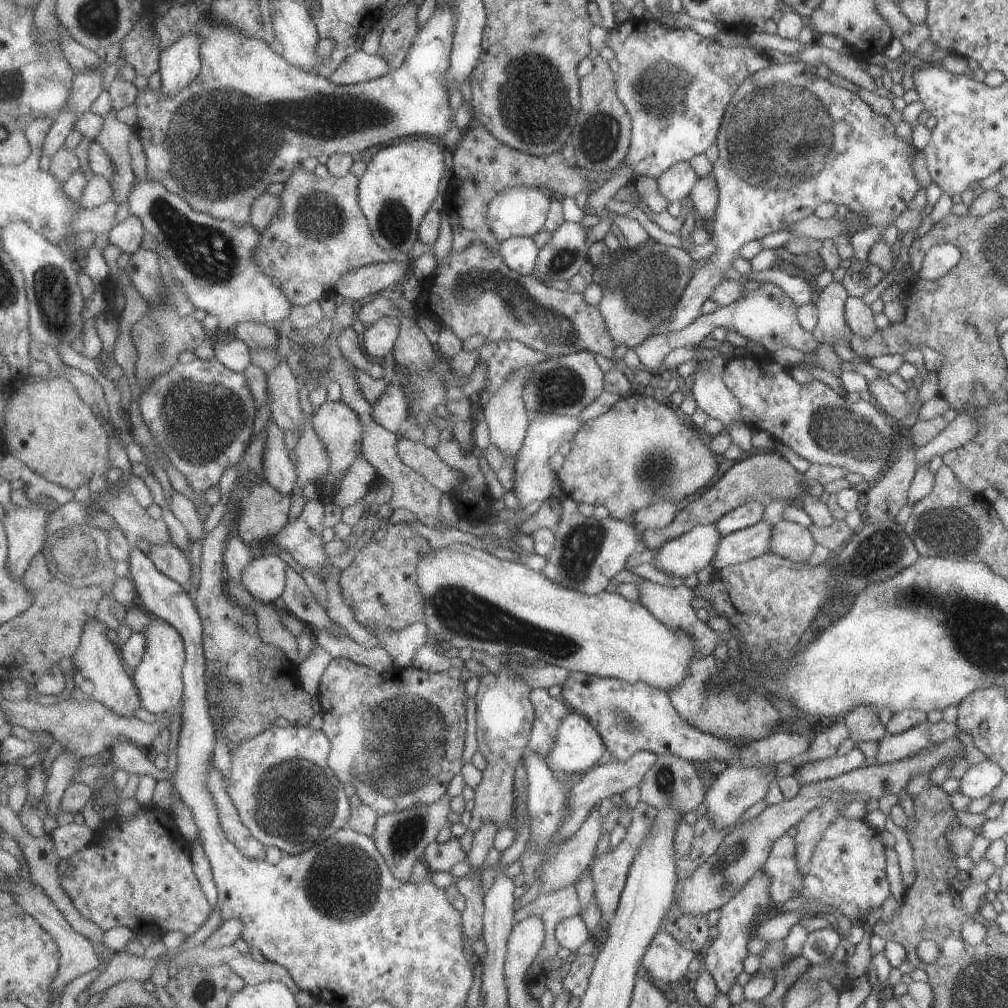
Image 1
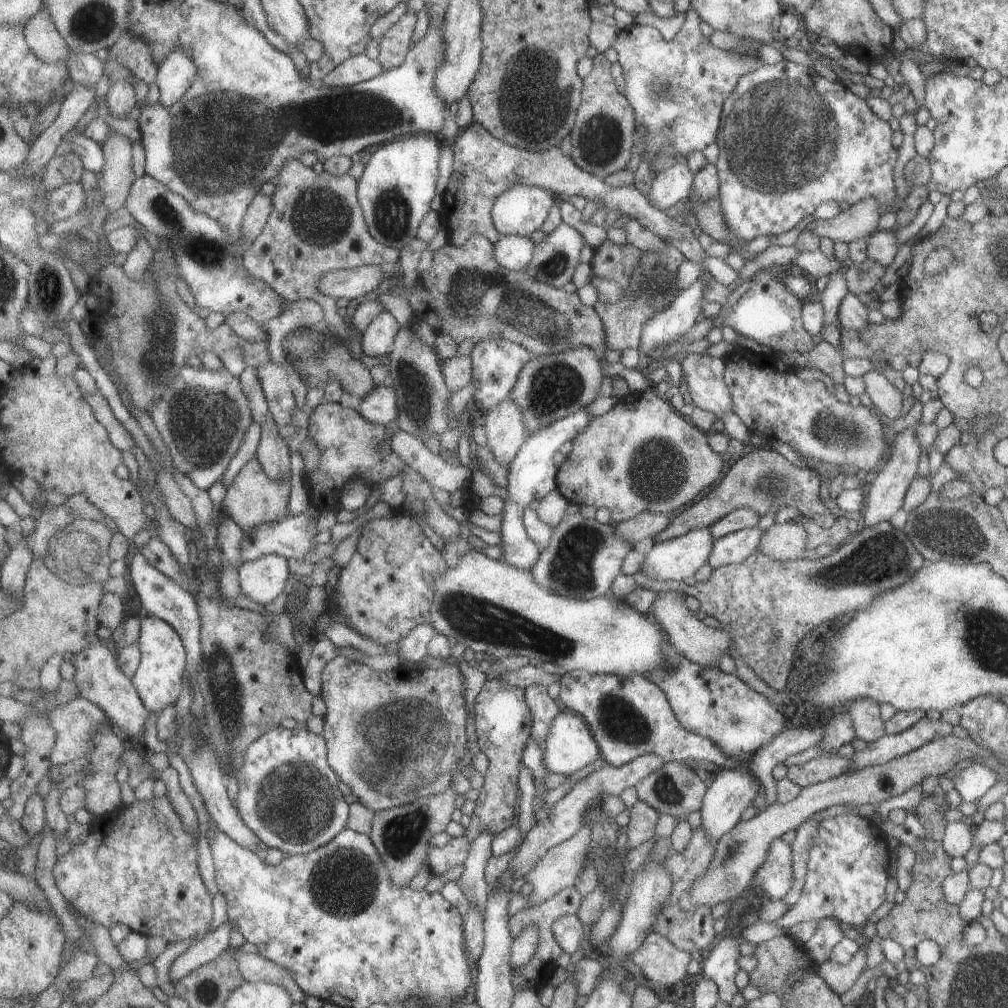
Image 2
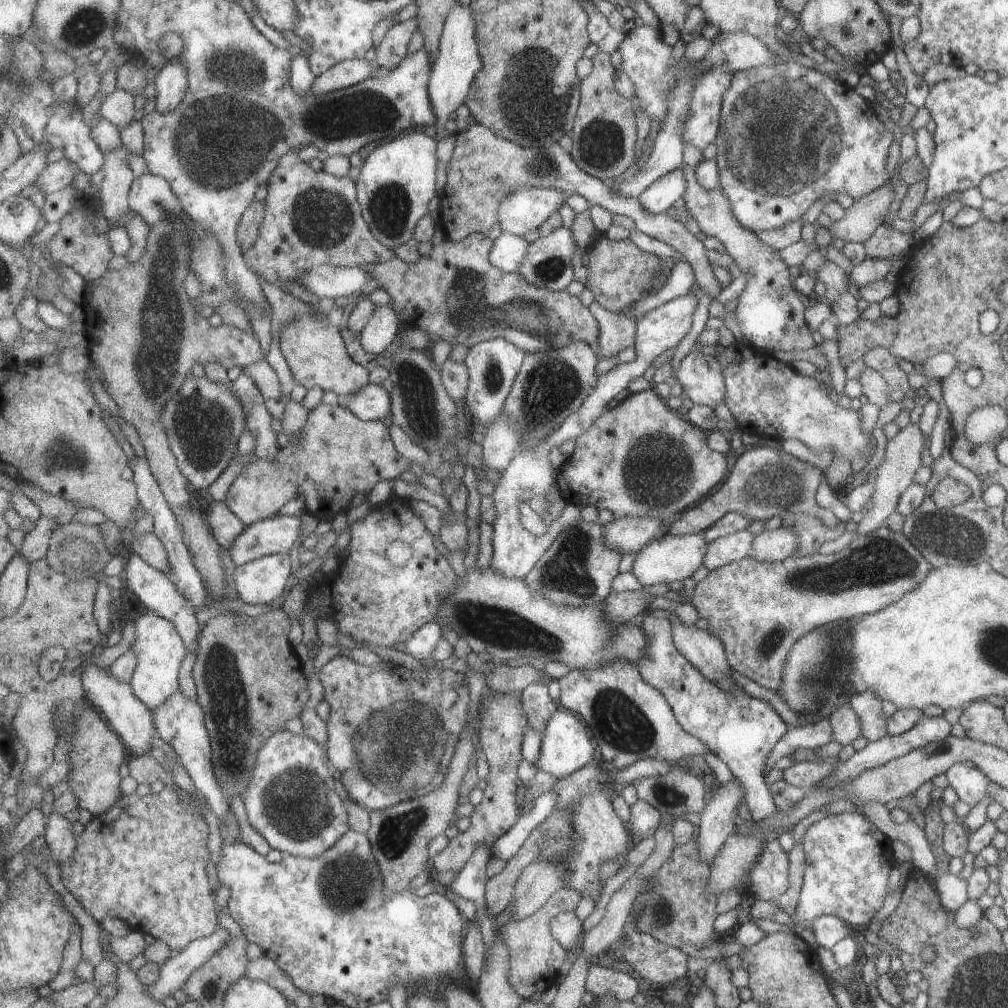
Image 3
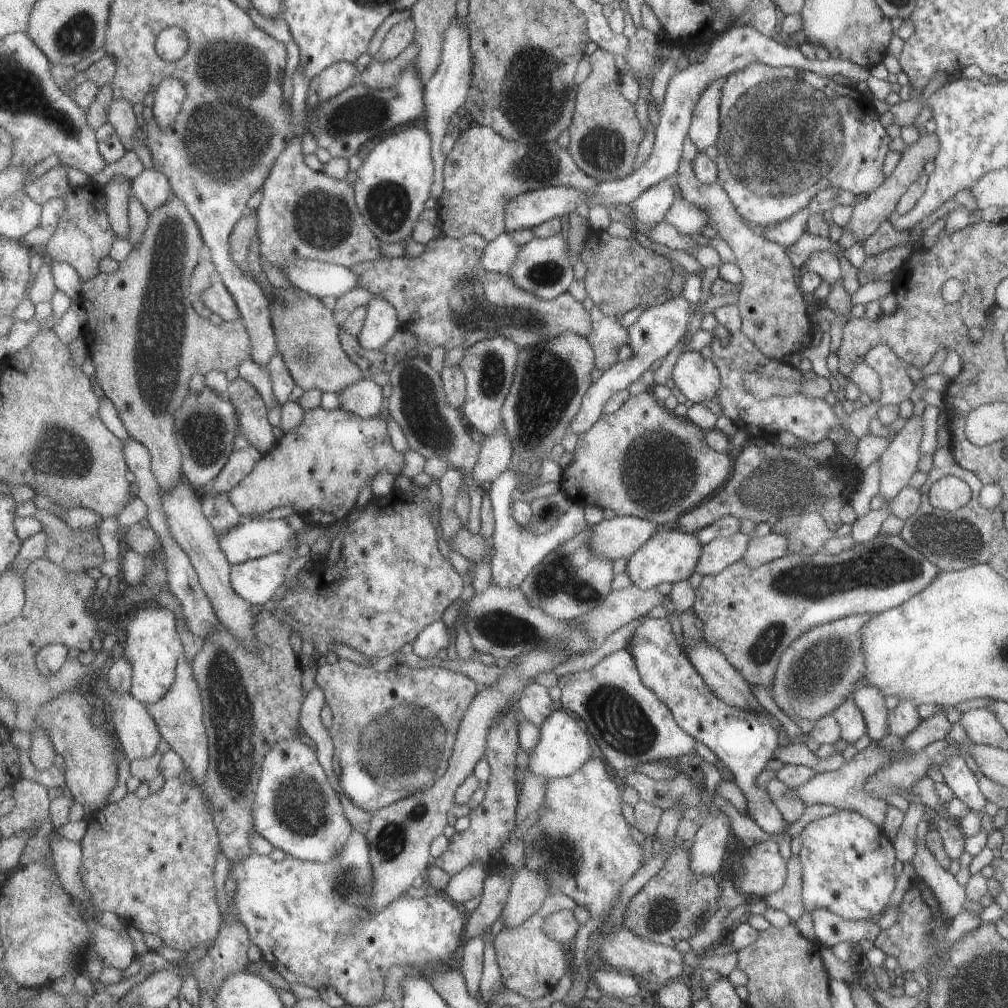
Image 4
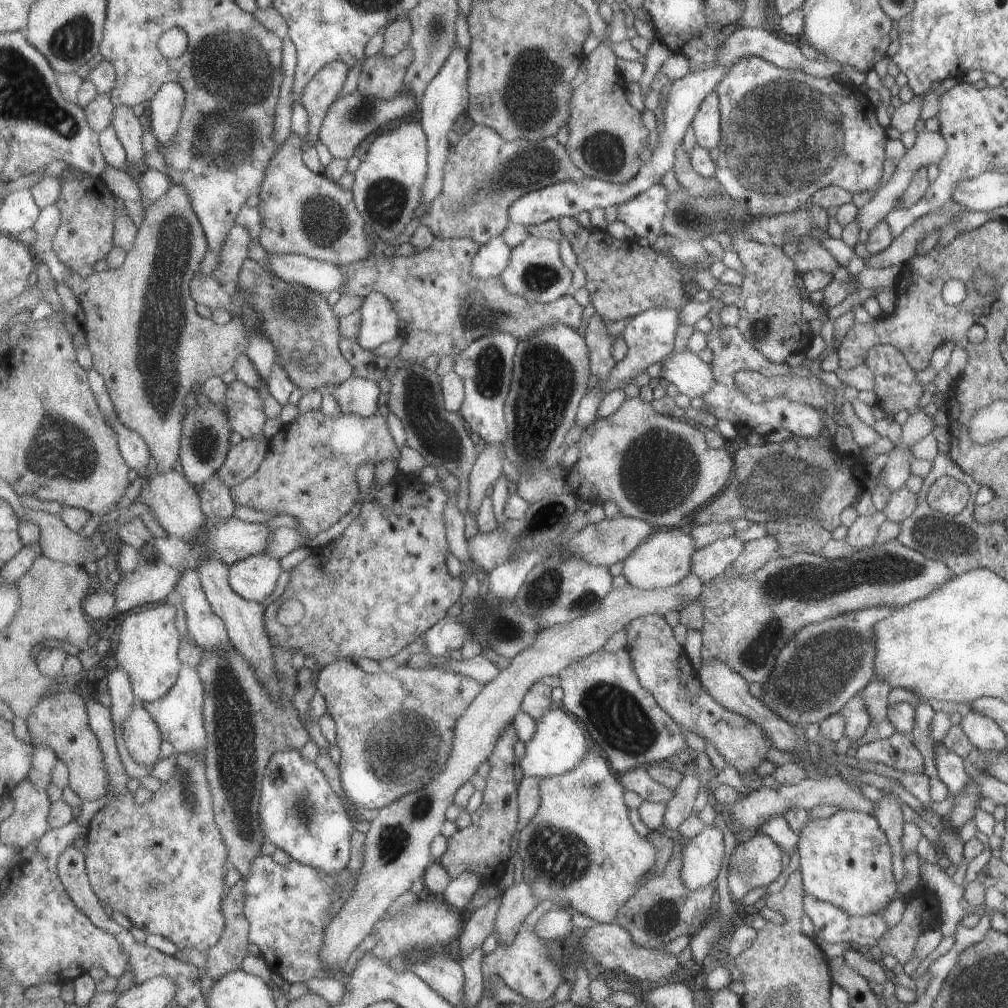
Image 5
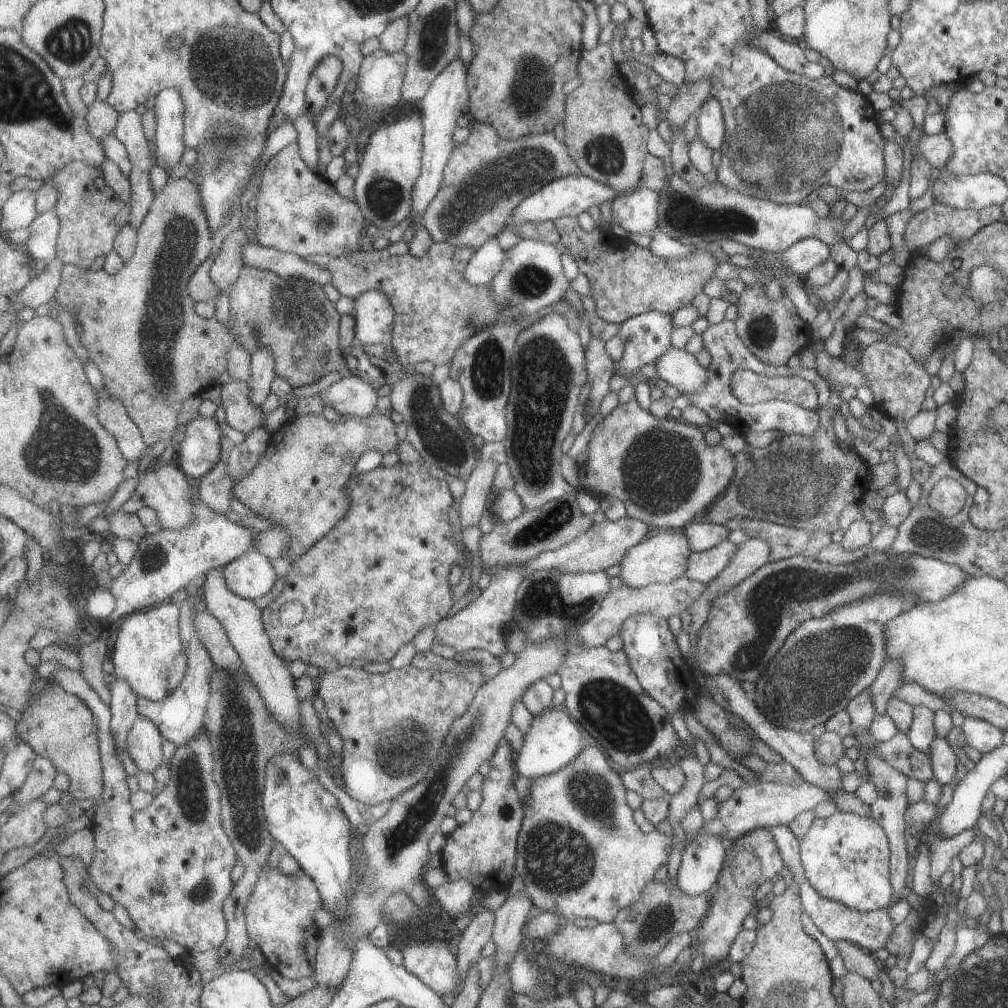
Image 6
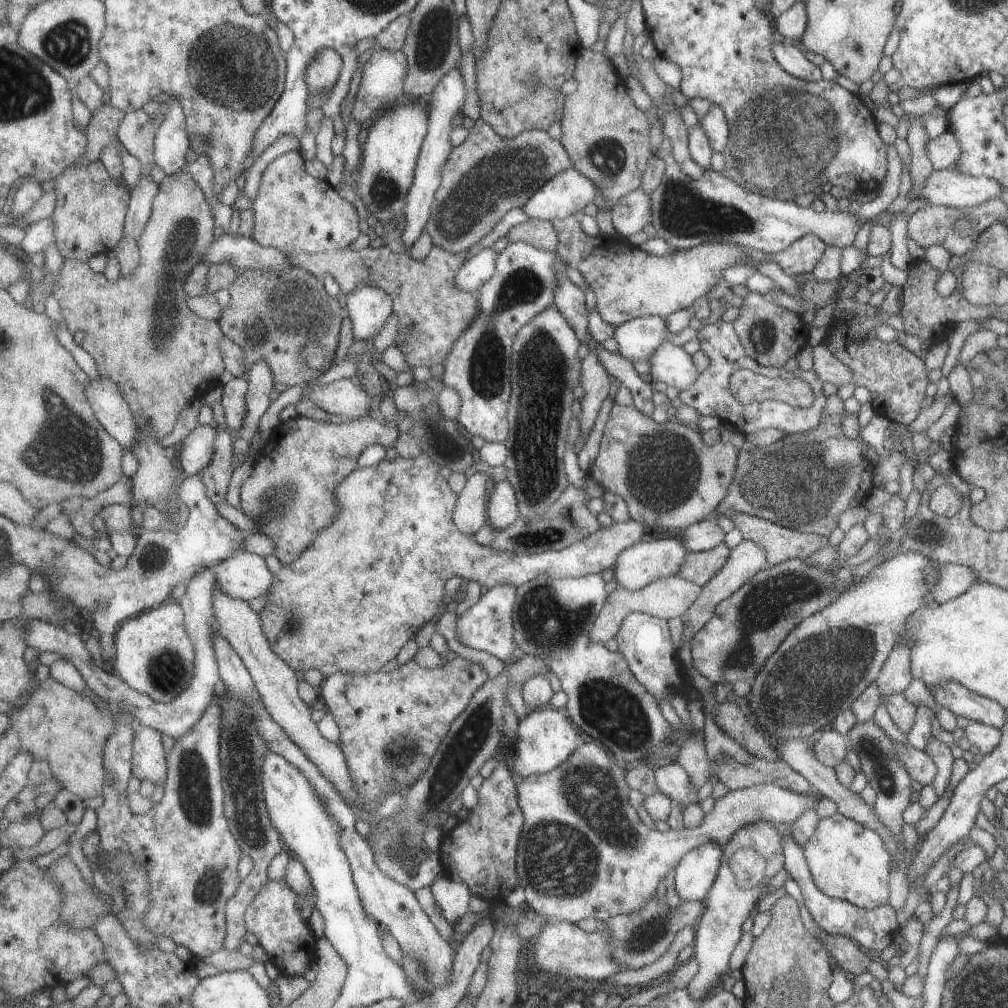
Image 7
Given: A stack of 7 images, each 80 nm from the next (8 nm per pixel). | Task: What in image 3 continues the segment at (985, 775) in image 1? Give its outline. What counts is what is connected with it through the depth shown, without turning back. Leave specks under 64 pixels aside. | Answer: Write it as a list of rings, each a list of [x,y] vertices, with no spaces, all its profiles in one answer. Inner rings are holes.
[[[956,762],[947,768],[945,775],[948,786],[967,806],[975,806],[986,795],[989,780],[977,767]]]

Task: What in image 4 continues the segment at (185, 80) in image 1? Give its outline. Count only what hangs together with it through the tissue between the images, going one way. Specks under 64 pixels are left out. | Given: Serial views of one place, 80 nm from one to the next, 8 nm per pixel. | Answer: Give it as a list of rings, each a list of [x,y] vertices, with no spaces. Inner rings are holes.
[[[164,78],[154,94],[153,120],[162,129],[173,125],[182,112],[187,95],[186,84],[181,79]]]

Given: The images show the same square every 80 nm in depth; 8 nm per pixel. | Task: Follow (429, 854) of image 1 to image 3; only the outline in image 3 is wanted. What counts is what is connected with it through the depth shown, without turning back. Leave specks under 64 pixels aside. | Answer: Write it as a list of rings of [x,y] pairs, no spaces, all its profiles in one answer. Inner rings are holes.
[[[487,688],[482,698],[479,712],[478,744],[481,755],[485,756],[489,763],[489,774],[486,778],[488,785],[482,790],[483,796],[475,805],[472,812],[471,823],[466,831],[459,832],[450,839],[449,846],[432,857],[430,872],[451,871],[458,873],[474,856],[479,845],[489,845],[492,850],[494,842],[497,842],[519,820],[519,804],[517,804],[517,768],[521,764],[522,744],[526,732],[531,728],[522,705],[522,697],[519,692],[500,693]]]

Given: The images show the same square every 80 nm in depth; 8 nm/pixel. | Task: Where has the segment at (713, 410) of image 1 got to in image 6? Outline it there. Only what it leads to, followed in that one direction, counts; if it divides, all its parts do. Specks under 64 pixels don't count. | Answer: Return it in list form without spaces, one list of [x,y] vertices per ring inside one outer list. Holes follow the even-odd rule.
[[[671,346],[656,365],[657,378],[664,379],[683,395],[702,389],[708,378],[706,368],[697,360],[697,355],[681,346]]]

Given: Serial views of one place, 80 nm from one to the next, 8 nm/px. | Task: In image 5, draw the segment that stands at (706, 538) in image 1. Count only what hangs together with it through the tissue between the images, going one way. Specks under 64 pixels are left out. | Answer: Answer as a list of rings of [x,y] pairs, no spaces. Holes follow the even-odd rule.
[[[687,527],[660,530],[642,542],[624,561],[622,570],[627,582],[640,589],[668,587],[681,582],[692,573],[694,554],[698,548]]]

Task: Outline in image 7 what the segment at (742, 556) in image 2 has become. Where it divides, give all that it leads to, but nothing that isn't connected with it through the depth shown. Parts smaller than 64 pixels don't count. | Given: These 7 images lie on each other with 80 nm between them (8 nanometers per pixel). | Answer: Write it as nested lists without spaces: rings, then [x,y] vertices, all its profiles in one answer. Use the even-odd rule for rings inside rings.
[[[722,543],[709,551],[689,553],[678,576],[705,587],[725,567],[731,550],[727,544]]]

